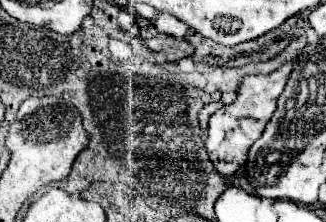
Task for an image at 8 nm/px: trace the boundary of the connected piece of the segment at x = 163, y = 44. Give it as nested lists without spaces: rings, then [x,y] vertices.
[[[134,16],[134,18],[136,18],[136,22],[138,22],[138,26],[140,26],[140,36],[142,36],[142,40],[146,42],[146,46],[148,46],[150,50],[154,50],[154,52],[164,54],[168,62],[176,62],[176,60],[180,60],[180,58],[184,58],[184,56],[190,56],[190,54],[194,52],[194,48],[192,48],[186,40],[178,42],[178,40],[174,40],[172,36],[160,34],[160,32],[154,28],[152,22],[148,22],[148,20],[140,18],[140,16]]]

